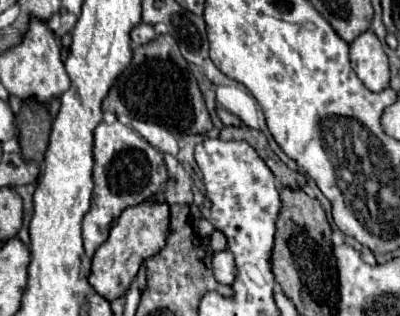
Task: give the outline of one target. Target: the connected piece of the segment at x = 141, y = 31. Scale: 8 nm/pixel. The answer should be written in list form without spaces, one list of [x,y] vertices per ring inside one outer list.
[[[140,23],[132,31],[132,45],[138,47],[138,45],[144,45],[144,43],[150,43],[154,37],[156,37],[154,27],[152,25],[146,25],[146,23]]]

